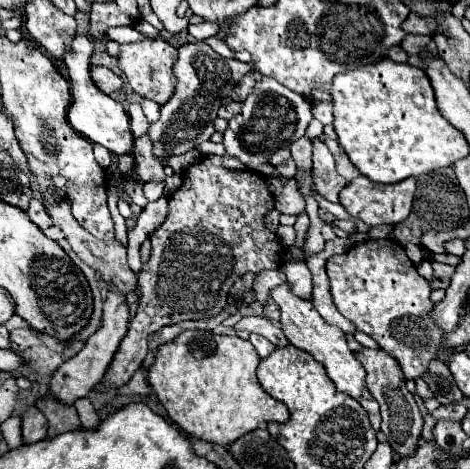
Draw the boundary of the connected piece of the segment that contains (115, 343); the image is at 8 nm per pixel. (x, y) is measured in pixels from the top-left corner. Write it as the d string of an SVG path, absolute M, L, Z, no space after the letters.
M109 292L105 304L103 304L103 322L99 326L99 330L87 338L85 346L81 348L81 352L77 352L73 358L69 358L67 362L63 362L53 378L51 378L51 390L49 396L65 402L65 404L73 404L77 398L87 396L87 392L105 376L123 336L127 334L127 326L129 326L129 308L125 304L125 298L121 294Z

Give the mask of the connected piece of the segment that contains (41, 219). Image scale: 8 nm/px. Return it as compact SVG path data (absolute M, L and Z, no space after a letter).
M33 198L33 200L31 200L27 214L29 214L31 222L35 222L41 230L45 230L45 228L51 226L51 220L49 220L49 216L47 216L47 212L45 212L45 208L43 208L43 202L41 202L39 198Z

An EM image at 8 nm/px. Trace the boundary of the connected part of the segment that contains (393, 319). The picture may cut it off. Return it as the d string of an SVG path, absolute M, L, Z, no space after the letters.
M385 238L351 246L347 252L327 260L327 274L339 312L395 356L407 380L421 378L429 372L429 362L443 350L445 334L429 316L435 306L431 302L431 286L419 276L399 242Z

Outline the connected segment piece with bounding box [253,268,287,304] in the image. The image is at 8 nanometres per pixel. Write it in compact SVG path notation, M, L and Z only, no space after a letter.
M279 268L277 270L263 270L263 272L259 272L257 278L255 278L255 286L253 286L257 300L261 304L265 304L267 298L269 298L269 290L273 290L275 286L281 286L285 282L287 282L287 278L285 278L285 274Z

